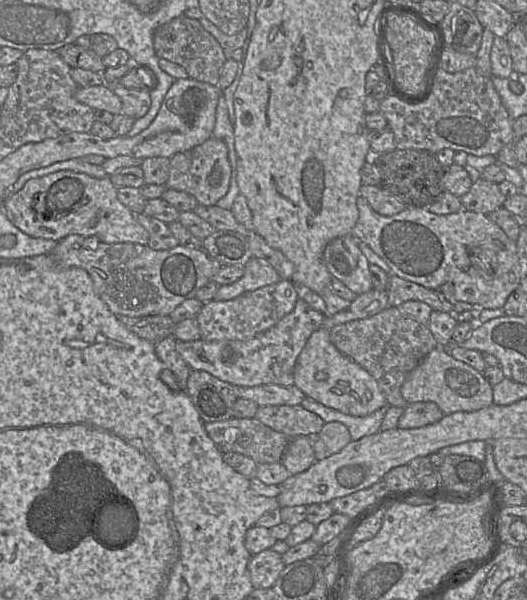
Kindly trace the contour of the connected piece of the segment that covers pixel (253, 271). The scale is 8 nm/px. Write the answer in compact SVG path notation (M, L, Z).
M252 257L244 265L243 276L232 284L219 286L213 300L232 300L244 293L275 284L279 280L281 278L272 266L258 258Z

